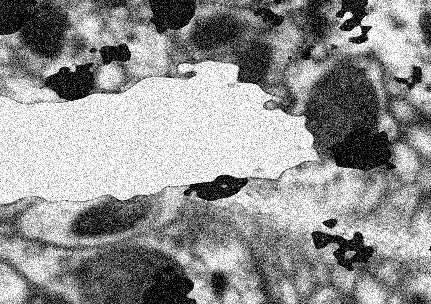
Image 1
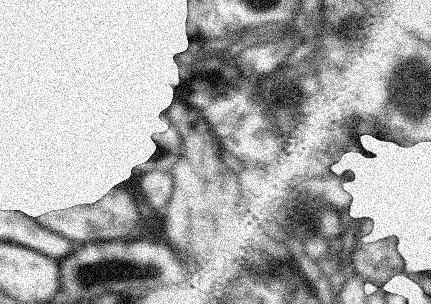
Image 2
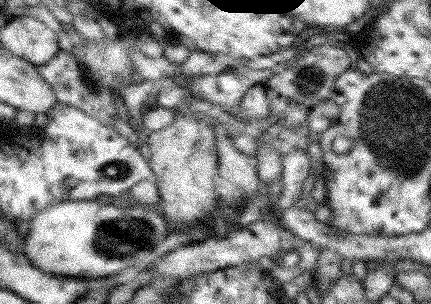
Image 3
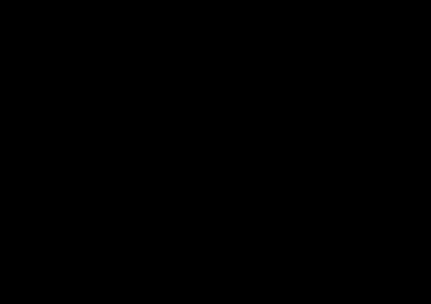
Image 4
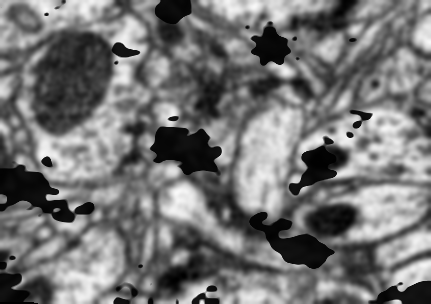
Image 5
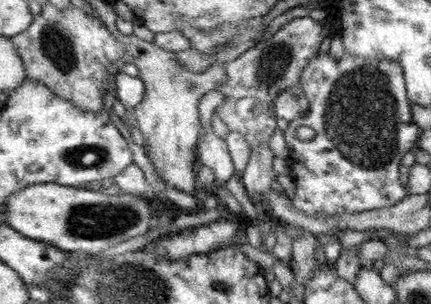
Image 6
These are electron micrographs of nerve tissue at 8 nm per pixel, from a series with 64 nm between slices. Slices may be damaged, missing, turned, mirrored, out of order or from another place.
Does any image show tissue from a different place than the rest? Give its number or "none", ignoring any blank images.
none

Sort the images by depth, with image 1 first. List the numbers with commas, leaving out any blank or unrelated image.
1, 6, 3, 5, 2

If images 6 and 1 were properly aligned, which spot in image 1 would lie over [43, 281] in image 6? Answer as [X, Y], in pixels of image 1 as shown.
[39, 274]

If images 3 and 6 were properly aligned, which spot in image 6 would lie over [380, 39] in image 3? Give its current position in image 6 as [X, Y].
[354, 5]

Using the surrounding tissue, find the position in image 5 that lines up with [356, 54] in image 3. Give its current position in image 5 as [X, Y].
[124, 0]

